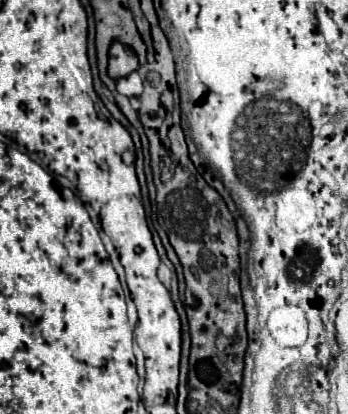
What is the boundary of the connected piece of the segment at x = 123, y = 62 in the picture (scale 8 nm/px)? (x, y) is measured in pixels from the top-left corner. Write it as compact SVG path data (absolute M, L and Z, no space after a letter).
M109 54L109 68L107 68L107 74L113 78L113 80L119 80L131 72L137 70L137 58L131 58L129 54Z

